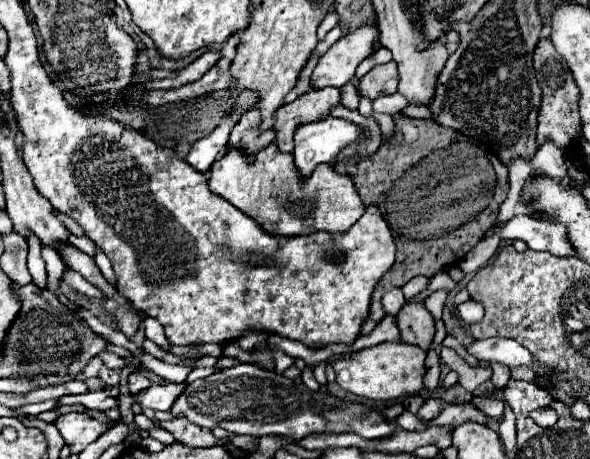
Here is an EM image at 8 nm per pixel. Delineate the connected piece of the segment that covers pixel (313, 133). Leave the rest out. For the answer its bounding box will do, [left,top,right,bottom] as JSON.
[295,115,361,179]

